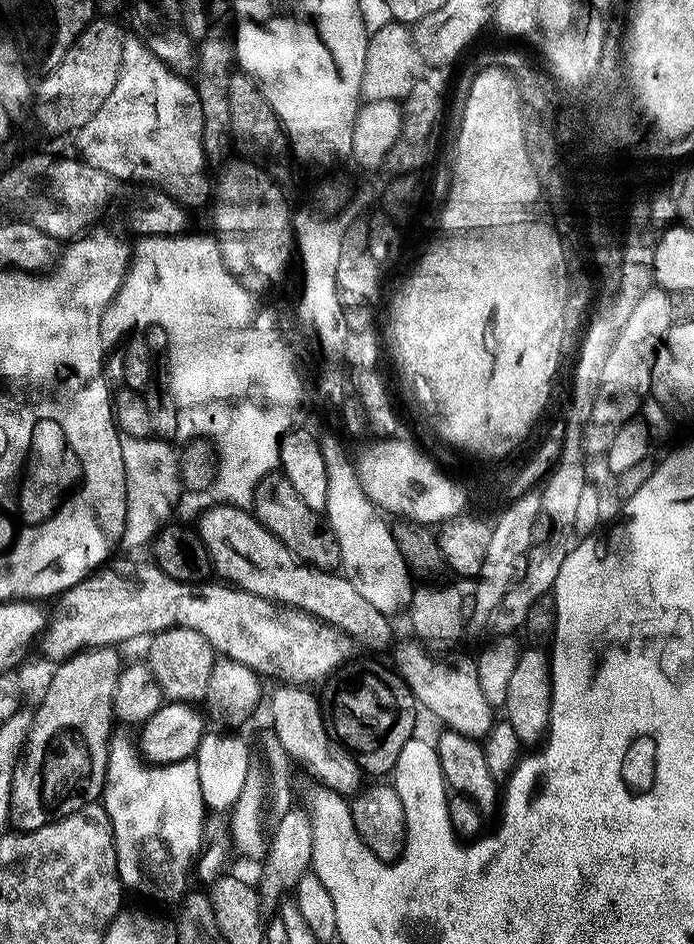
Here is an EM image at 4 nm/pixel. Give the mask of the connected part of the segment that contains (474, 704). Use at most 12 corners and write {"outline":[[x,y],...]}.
{"outline":[[395,645],[417,705],[483,741],[497,723],[475,663]]}

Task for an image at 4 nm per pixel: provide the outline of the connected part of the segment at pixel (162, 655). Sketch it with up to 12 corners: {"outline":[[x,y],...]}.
{"outline":[[189,628],[159,633],[148,648],[165,701],[208,699],[217,649]]}

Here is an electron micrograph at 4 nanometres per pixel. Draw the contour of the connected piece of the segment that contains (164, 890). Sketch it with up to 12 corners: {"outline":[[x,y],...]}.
{"outline":[[111,737],[125,889],[179,905],[206,844],[195,759]]}

